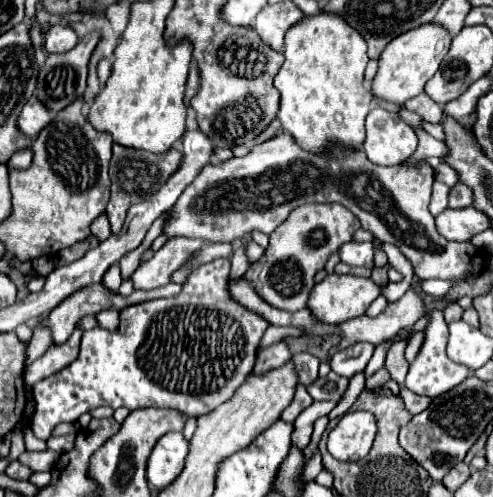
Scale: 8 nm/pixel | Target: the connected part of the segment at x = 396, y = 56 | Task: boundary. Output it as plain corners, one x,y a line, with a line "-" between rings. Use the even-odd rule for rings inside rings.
424,24
424,26
418,26
410,32
396,36
384,48
384,52
378,60
378,72
368,88
372,98
394,102
394,104
404,104
406,100
422,94
424,84
440,68
440,62
446,56
450,42
452,42
452,36
448,34
448,30
444,30
442,26
436,26
436,24

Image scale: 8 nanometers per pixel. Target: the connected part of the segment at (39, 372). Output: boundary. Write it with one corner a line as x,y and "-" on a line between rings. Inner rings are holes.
74,328
72,336
68,338
68,342
64,346
50,346
44,356
40,356
26,372
26,384
34,386
36,382
56,374
58,370
62,370
64,366
68,366
72,360
76,360
78,350
80,350
80,338
82,338
84,330
82,328

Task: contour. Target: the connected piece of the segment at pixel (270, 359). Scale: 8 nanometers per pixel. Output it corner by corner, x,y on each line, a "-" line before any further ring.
284,340
278,342
278,344
272,344
272,346
260,348
258,350
258,360
254,364
254,374
264,374
264,372
268,372
272,368
280,368
290,358
292,358
292,354
290,354
288,344

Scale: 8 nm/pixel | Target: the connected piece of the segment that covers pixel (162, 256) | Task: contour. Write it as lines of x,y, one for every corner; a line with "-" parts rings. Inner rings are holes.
170,238
150,262
140,264
132,274
136,290
154,290
170,284
170,276
188,260
188,256
204,246
204,240

